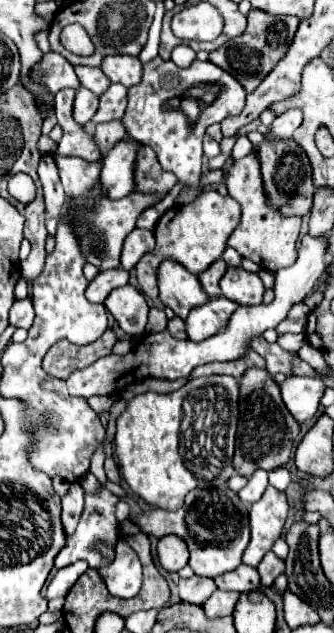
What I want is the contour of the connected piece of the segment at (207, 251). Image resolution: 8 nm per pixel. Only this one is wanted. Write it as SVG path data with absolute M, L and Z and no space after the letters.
M204 190L196 196L194 202L184 204L184 206L172 206L162 218L158 220L154 228L156 236L156 248L148 252L138 264L136 264L136 274L138 274L138 284L142 292L156 300L156 268L162 260L172 258L180 264L184 264L192 274L204 272L212 262L216 262L222 252L226 250L228 236L240 222L240 204L232 200L230 196L220 196L216 190Z

